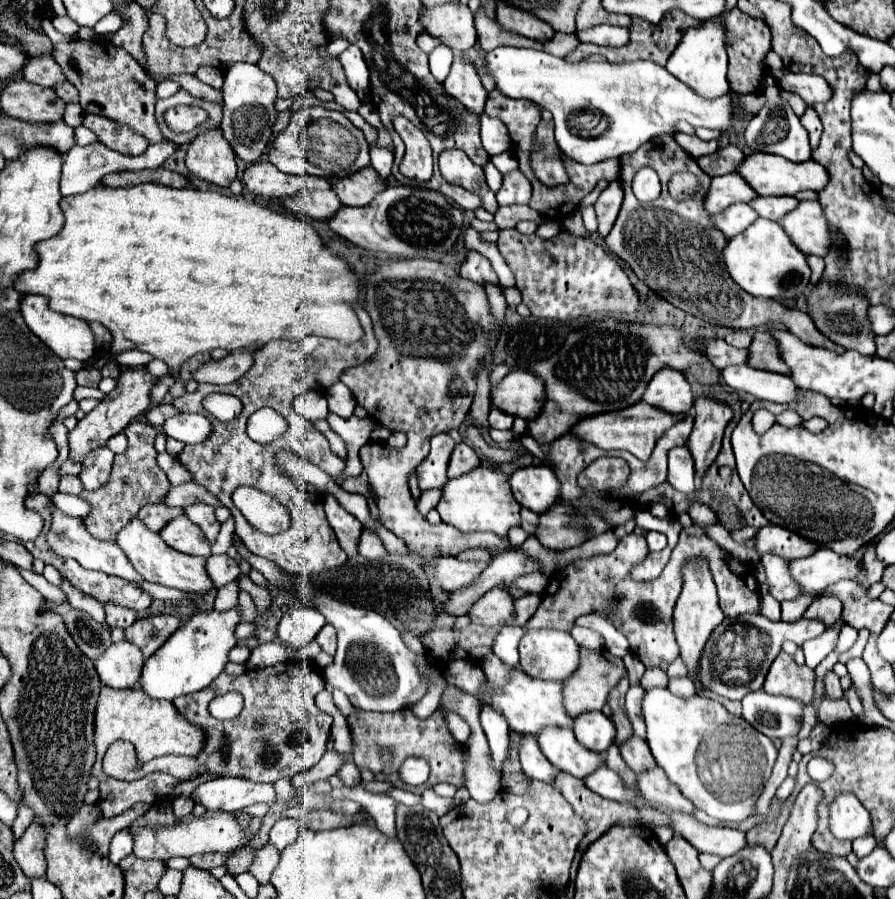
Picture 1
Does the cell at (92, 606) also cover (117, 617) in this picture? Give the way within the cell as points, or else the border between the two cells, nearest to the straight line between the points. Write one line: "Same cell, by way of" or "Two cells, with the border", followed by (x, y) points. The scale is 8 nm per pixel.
Two cells, with the border (104, 605), (107, 627)

